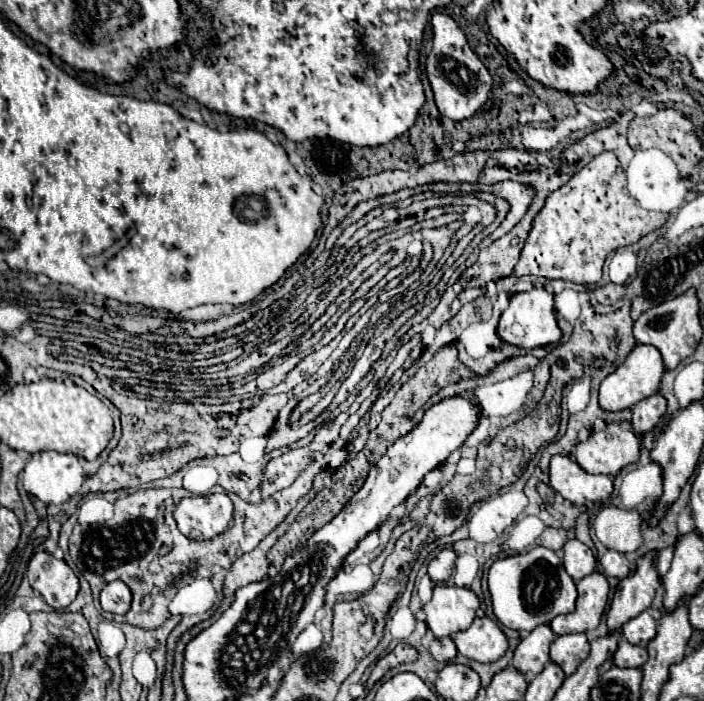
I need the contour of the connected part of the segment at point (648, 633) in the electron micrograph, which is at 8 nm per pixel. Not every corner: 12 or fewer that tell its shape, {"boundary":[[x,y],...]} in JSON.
{"boundary":[[647,611],[623,625],[631,645],[647,647],[657,623]]}

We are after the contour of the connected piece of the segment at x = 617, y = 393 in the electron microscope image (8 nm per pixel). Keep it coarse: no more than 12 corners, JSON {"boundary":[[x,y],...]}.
{"boundary":[[635,345],[599,387],[599,407],[631,409],[659,391],[661,353]]}

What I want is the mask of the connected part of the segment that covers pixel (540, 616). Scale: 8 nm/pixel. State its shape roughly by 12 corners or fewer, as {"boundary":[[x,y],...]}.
{"boundary":[[547,547],[497,559],[497,621],[533,631],[575,609],[575,583]]}

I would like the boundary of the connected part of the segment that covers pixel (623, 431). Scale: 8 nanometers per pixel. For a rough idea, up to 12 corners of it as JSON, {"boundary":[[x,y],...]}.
{"boundary":[[611,423],[575,447],[591,475],[639,461],[641,439]]}

